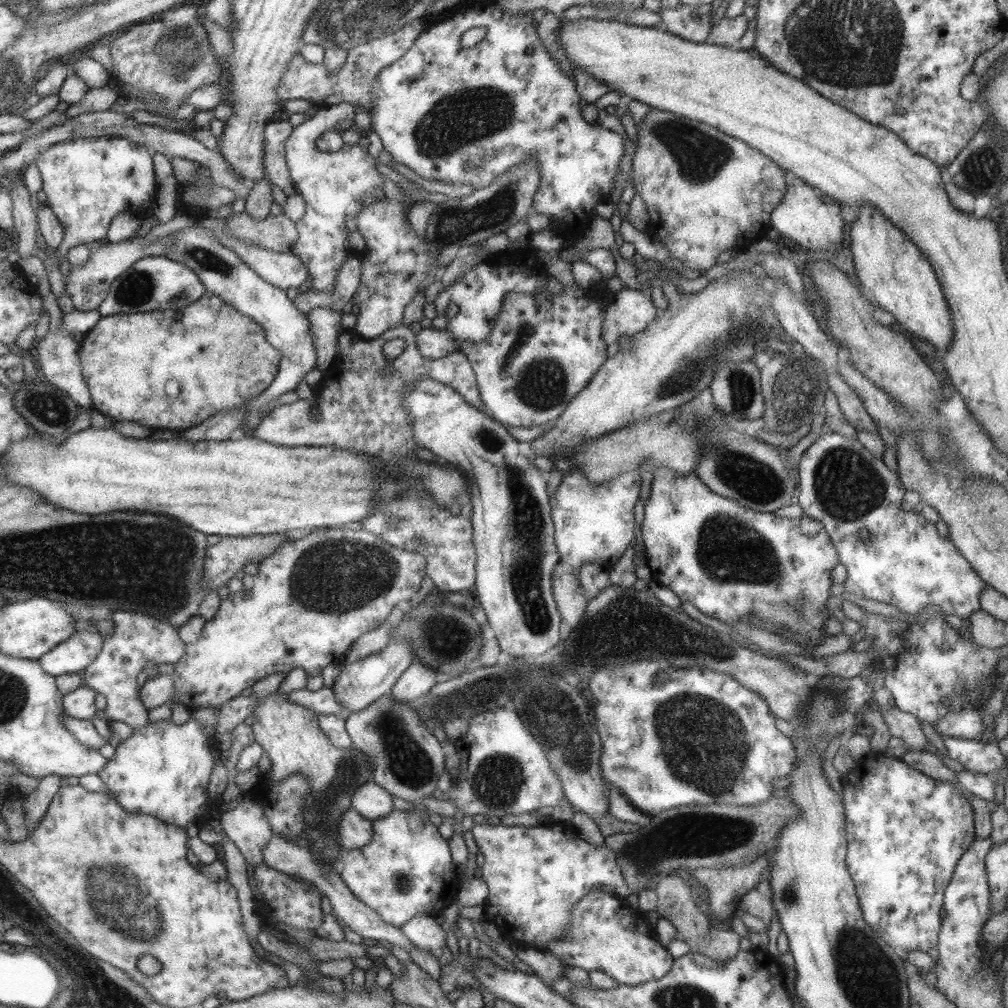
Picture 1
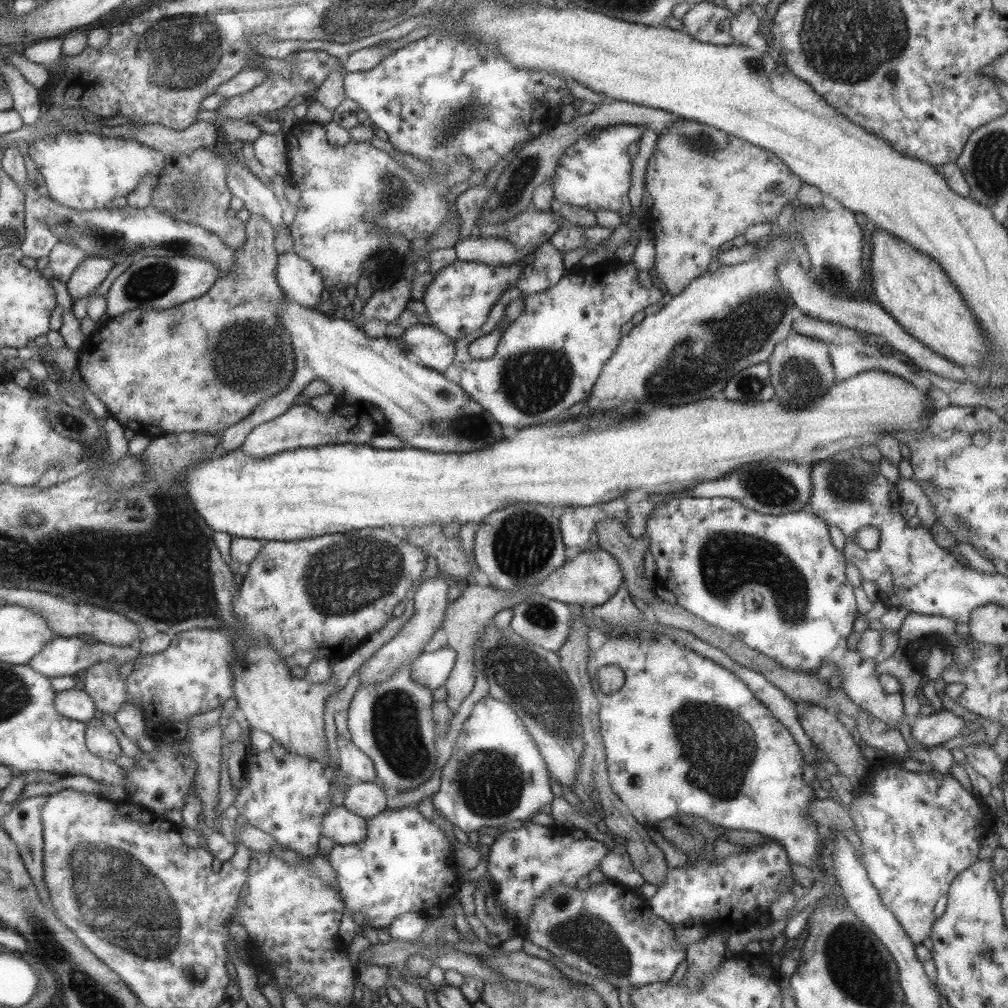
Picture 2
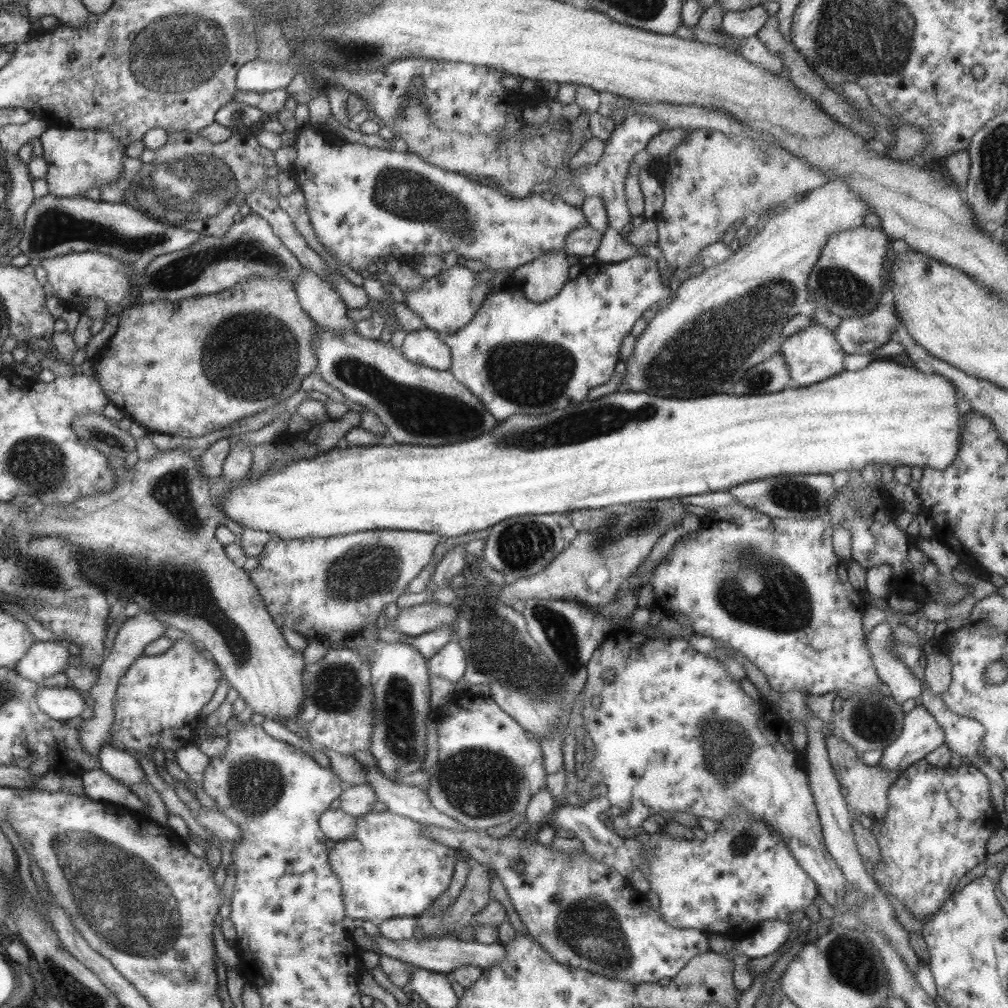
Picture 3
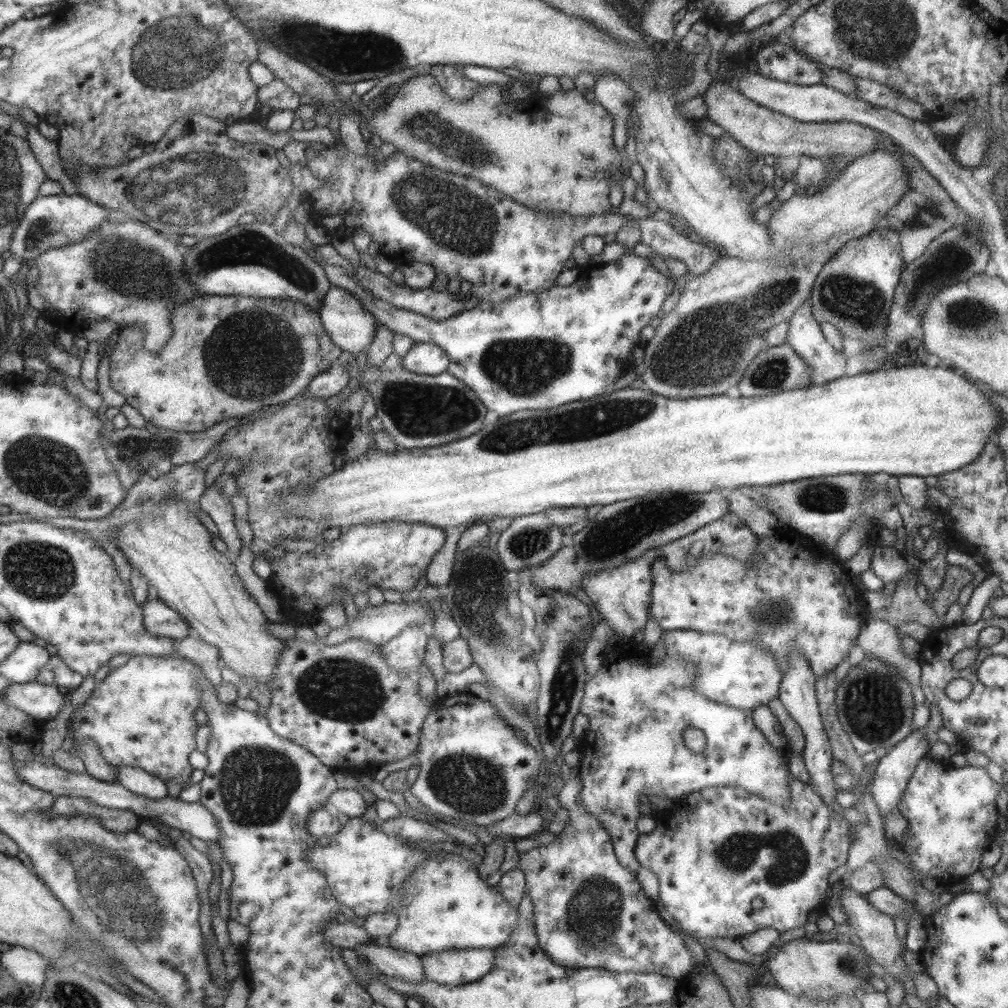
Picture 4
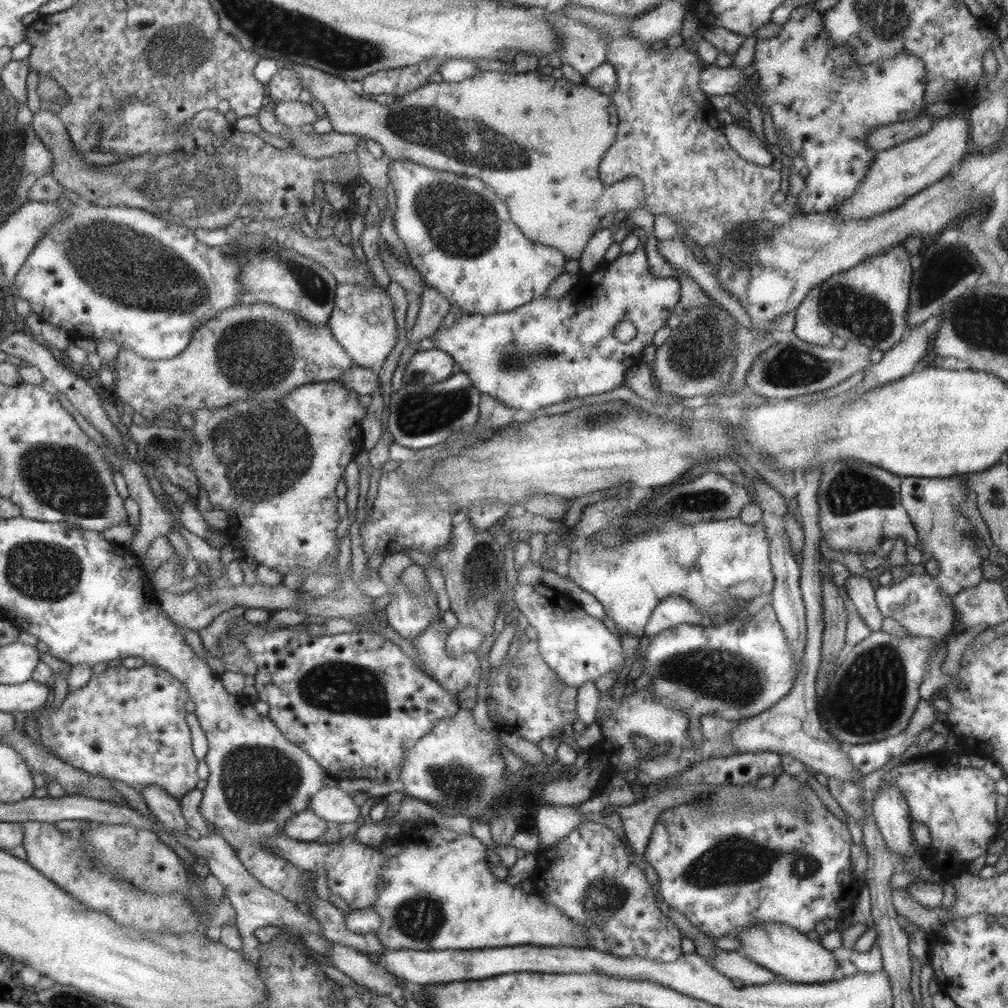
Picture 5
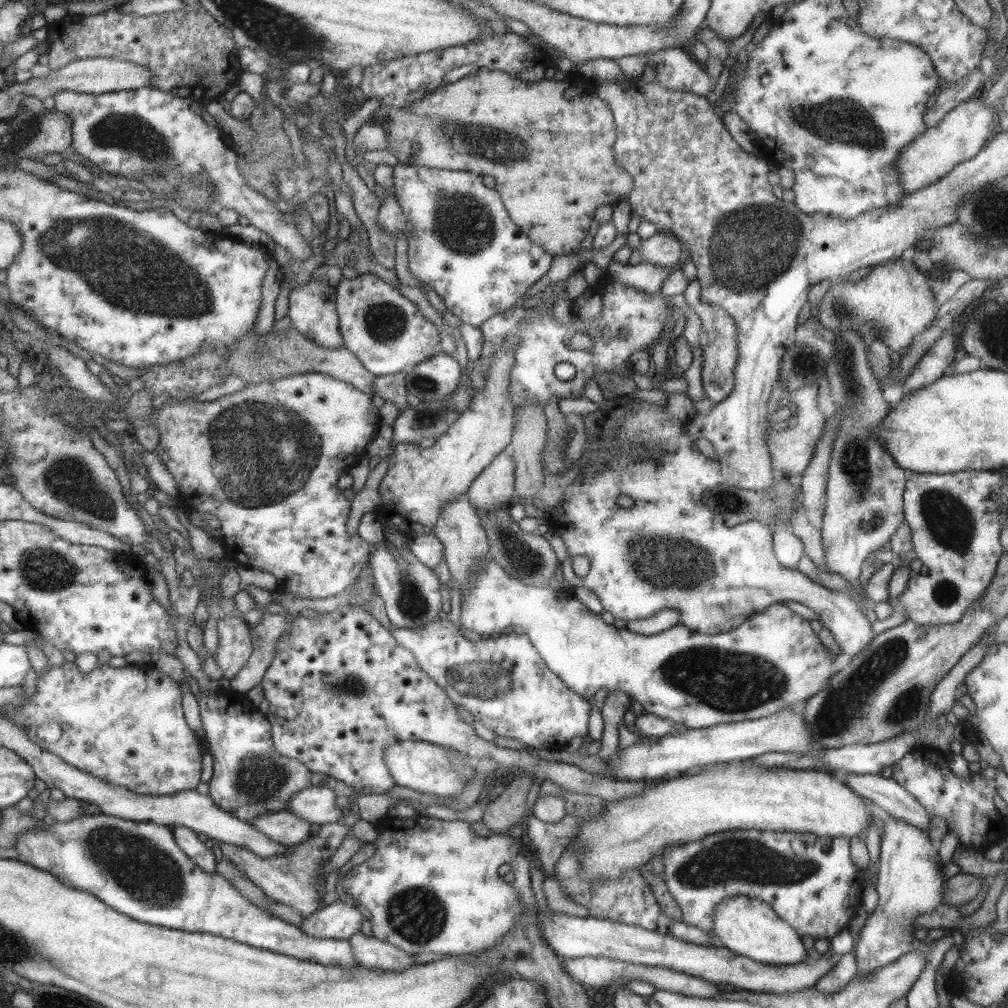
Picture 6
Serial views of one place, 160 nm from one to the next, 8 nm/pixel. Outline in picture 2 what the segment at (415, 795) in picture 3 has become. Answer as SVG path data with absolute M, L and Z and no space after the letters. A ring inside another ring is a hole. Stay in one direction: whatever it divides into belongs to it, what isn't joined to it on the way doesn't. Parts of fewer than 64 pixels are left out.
M341 735L335 737L340 772L351 782L378 782L371 759L350 740Z

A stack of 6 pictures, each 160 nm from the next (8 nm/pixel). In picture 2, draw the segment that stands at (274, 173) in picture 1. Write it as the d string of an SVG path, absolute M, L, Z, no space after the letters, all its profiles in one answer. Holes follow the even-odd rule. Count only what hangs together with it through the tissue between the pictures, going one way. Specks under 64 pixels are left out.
M263 132L253 142L254 158L263 167L272 168L285 184L291 182L288 170L288 154L285 133L267 134Z

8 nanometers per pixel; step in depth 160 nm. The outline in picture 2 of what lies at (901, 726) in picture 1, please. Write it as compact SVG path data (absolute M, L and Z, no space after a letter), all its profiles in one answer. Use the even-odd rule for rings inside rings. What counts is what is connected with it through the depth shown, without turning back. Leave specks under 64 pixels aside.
M680 491L669 492L666 498L656 503L653 510L649 513L645 523L645 536L649 538L648 550L651 552L656 564L656 576L658 584L665 590L673 593L676 604L691 612L691 615L703 620L703 622L711 627L719 628L728 635L734 636L737 640L741 640L747 648L751 648L760 655L767 656L769 660L775 660L775 664L790 668L792 671L811 671L816 675L821 675L826 683L829 684L830 676L837 675L840 678L840 688L843 692L860 708L870 715L871 719L876 719L887 725L887 727L899 728L901 718L903 718L903 698L901 694L889 695L882 689L878 681L878 675L874 672L875 663L871 659L865 659L857 655L857 651L847 650L847 636L853 633L854 619L857 616L856 600L853 597L853 586L846 583L844 568L846 560L843 553L837 550L829 539L827 531L828 524L815 516L808 509L798 510L780 515L759 514L749 508L745 508L736 500L728 498L713 497L692 497L689 493L682 495ZM745 596L751 596L753 600L759 598L759 612L747 612L745 604L753 604L753 600L745 602Z

